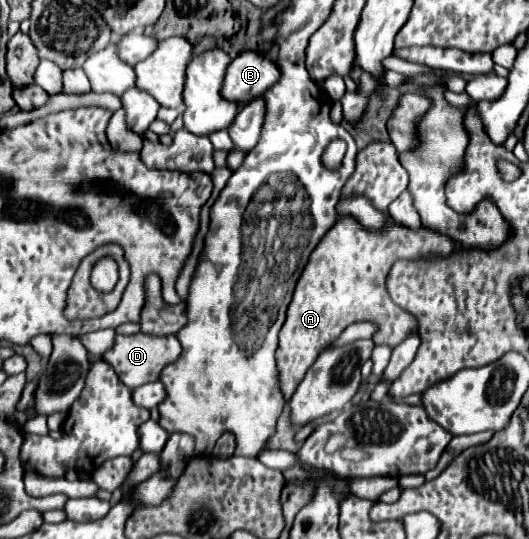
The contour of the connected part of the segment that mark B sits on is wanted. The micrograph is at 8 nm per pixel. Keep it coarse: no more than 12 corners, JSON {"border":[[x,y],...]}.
{"border":[[244,52],[230,62],[222,96],[248,104],[278,80],[272,60]]}

